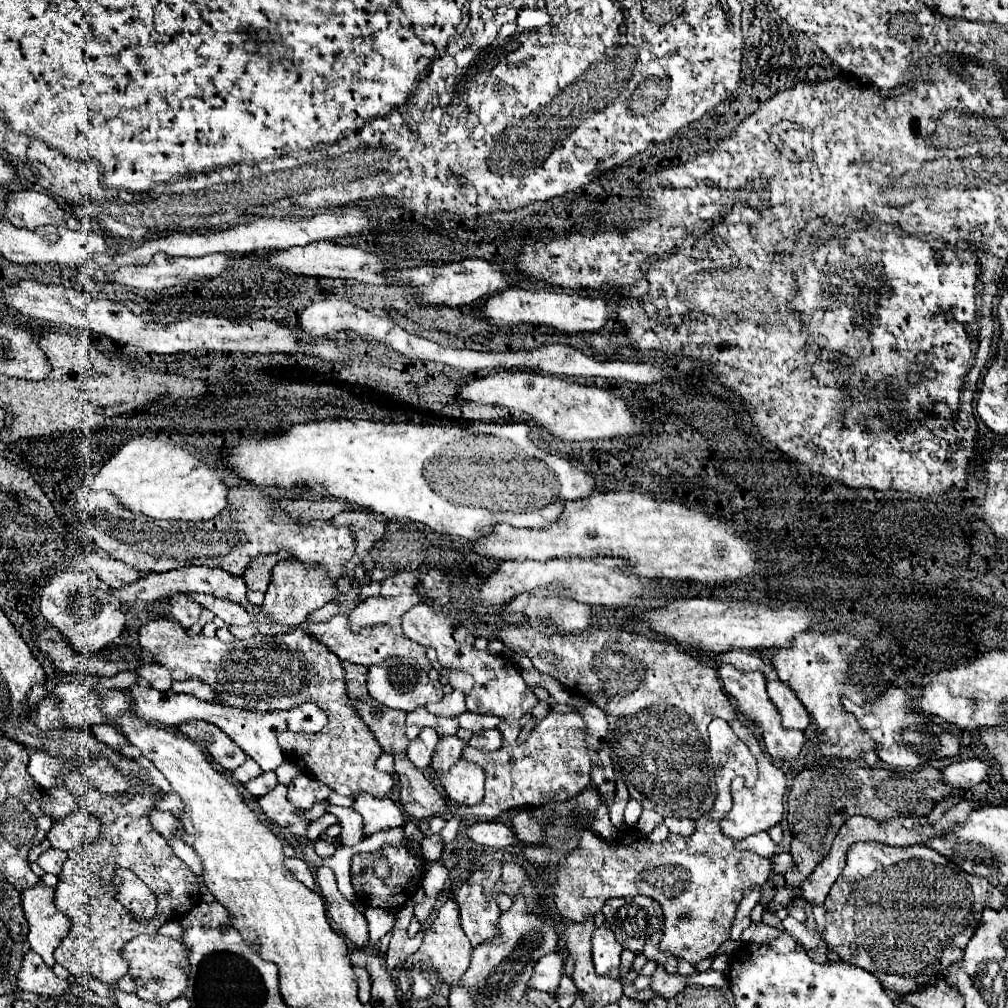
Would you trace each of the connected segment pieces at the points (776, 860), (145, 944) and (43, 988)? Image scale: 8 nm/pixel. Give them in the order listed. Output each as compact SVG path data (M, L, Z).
M784 851L776 853L774 857L770 857L770 861L772 861L772 871L774 871L774 873L786 873L786 871L792 869L792 865L794 865L792 855L790 855L790 853L784 853Z
M138 935L122 947L122 957L128 961L128 975L136 983L136 995L144 1001L152 1003L168 1003L180 997L186 989L186 973L188 973L188 957L182 943L162 935Z
M28 951L22 959L22 969L16 975L16 985L22 991L32 991L38 995L68 995L68 979L60 979L42 961L40 955Z

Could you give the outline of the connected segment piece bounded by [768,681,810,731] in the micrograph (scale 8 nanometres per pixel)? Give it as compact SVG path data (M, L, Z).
M770 681L768 683L768 695L772 703L776 705L780 717L782 717L782 727L784 729L796 729L796 731L806 731L810 725L810 717L804 709L804 705L798 701L796 693L780 681Z

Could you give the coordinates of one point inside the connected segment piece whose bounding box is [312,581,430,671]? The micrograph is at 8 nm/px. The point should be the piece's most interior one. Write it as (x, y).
(370, 646)

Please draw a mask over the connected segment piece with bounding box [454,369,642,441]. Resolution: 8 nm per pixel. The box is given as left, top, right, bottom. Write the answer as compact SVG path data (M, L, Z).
M496 369L486 377L476 377L464 381L464 385L454 395L456 401L474 401L486 405L502 405L508 409L518 409L534 417L536 423L546 427L554 437L564 441L586 441L604 439L618 435L640 433L642 425L632 419L630 409L610 391L590 385L572 383L568 379L558 379L552 375L542 375L534 371L510 371Z

